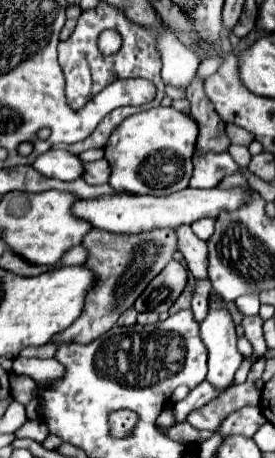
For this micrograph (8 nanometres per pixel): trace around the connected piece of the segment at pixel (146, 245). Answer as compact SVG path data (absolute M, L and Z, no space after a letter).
M92 229L84 237L84 245L90 251L86 265L96 273L98 283L94 285L94 289L90 289L82 315L64 333L56 335L52 339L54 343L62 341L90 343L102 333L106 333L118 321L122 311L134 305L134 301L146 289L146 285L174 257L174 253L178 251L178 235L174 229L152 229L150 233L138 233L138 235L102 233L102 229Z

